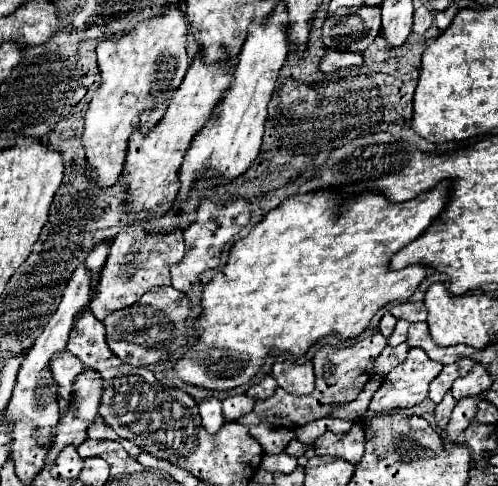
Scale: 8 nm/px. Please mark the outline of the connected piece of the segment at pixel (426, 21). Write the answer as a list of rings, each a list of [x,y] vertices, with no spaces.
[[[425,6],[417,8],[415,10],[415,20],[413,20],[413,32],[423,34],[431,26],[431,22],[433,22],[433,12],[427,10]]]

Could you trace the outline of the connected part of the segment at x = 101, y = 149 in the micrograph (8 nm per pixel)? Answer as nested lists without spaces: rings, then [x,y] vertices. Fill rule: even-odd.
[[[165,4],[157,16],[139,22],[131,32],[121,38],[105,38],[97,46],[97,62],[101,70],[101,88],[89,102],[89,110],[85,114],[85,132],[83,146],[85,156],[91,166],[91,176],[99,186],[111,186],[123,172],[123,156],[127,156],[127,140],[133,130],[149,130],[163,116],[167,102],[171,98],[171,90],[177,88],[189,68],[189,56],[185,50],[187,42],[187,18],[181,4]]]

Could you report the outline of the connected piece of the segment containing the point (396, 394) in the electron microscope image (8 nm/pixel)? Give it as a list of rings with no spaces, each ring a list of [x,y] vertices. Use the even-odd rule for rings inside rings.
[[[411,348],[403,364],[393,368],[375,396],[371,398],[371,412],[387,412],[393,408],[409,408],[427,398],[429,382],[441,372],[443,364],[431,360],[421,348]]]

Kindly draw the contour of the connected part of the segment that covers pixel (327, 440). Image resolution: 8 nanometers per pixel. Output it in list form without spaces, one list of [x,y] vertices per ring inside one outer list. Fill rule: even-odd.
[[[353,424],[353,428],[345,434],[333,434],[325,432],[315,440],[315,448],[319,456],[335,456],[343,458],[351,464],[357,464],[363,456],[363,442],[365,442],[365,432],[361,424]]]

